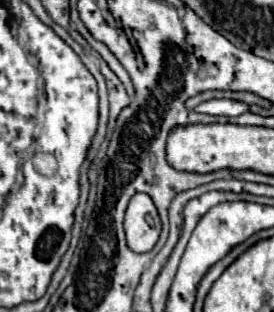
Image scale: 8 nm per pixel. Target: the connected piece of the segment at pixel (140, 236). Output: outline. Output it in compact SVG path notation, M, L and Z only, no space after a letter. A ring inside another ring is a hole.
M134 194L124 218L126 242L134 252L150 252L160 236L160 216L148 194Z

